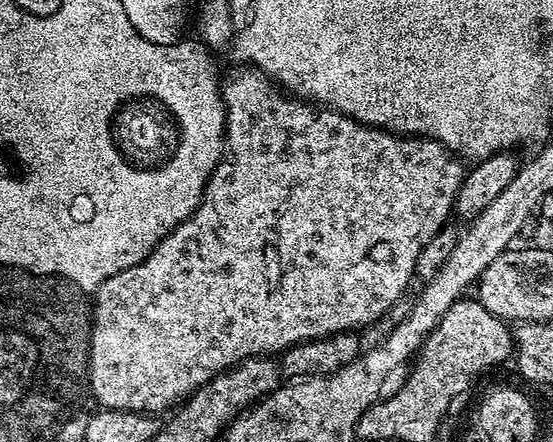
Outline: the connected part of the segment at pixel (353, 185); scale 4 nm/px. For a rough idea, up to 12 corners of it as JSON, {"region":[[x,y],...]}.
{"region":[[222,81],[199,207],[94,291],[97,406],[363,330],[466,165]]}

